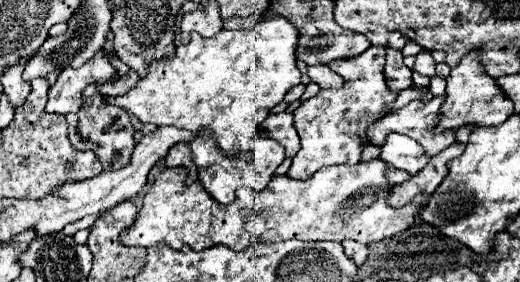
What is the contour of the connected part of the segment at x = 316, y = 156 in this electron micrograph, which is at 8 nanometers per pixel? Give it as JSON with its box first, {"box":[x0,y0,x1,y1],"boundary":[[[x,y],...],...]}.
{"box":[288,45,398,179],"boundary":[[[372,45],[356,57],[330,63],[330,69],[344,77],[344,85],[340,89],[322,89],[316,97],[304,101],[294,111],[294,125],[300,135],[302,149],[292,159],[288,177],[308,179],[322,167],[354,165],[360,161],[362,149],[368,143],[368,127],[388,115],[398,97],[398,93],[392,93],[384,81],[384,57],[386,47]]]}

